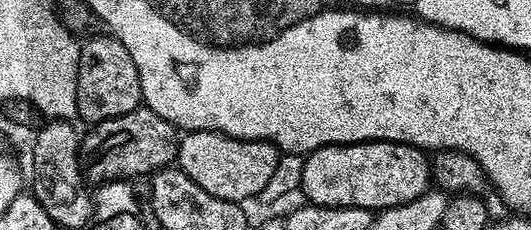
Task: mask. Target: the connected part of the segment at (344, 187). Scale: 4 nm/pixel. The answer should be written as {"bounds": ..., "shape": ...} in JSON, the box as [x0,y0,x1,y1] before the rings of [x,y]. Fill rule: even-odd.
{"bounds":[301,143,432,213],"shape":[[[334,143],[319,147],[310,152],[303,160],[301,171],[301,195],[313,207],[360,207],[378,213],[384,207],[405,205],[421,197],[432,186],[430,162],[425,161],[424,152],[407,143]]]}

